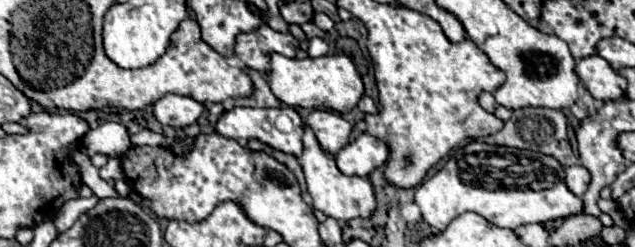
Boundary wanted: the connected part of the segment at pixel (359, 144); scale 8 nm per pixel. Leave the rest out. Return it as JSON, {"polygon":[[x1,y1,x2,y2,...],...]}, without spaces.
{"polygon":[[361,133,355,141,345,145,337,155,337,167,343,175,367,177,371,171,381,167,389,157,389,149,383,141]]}

